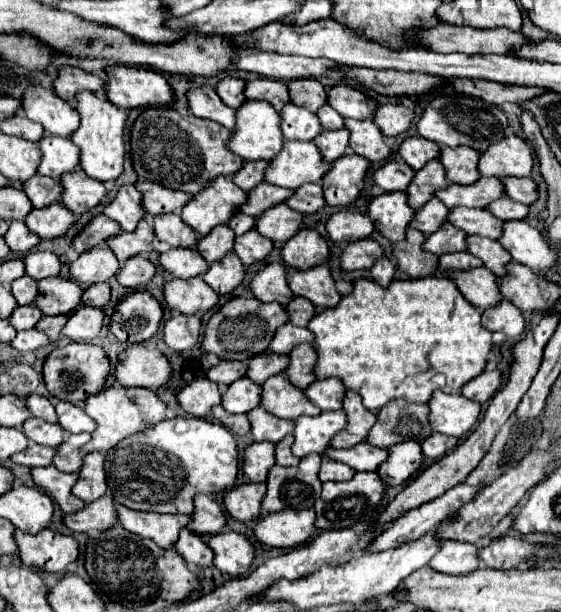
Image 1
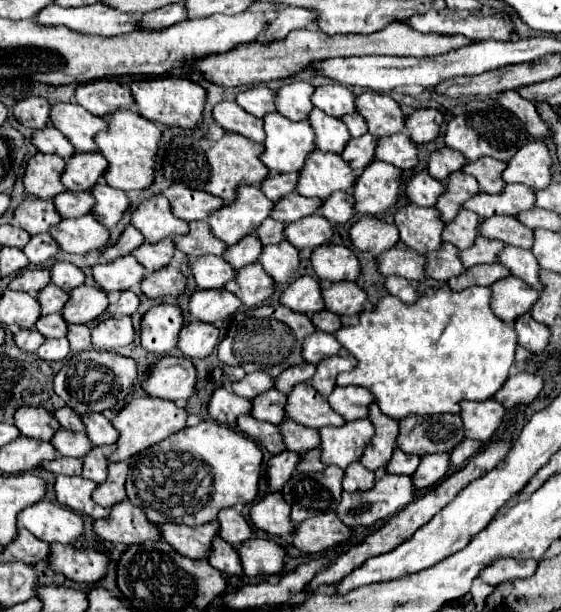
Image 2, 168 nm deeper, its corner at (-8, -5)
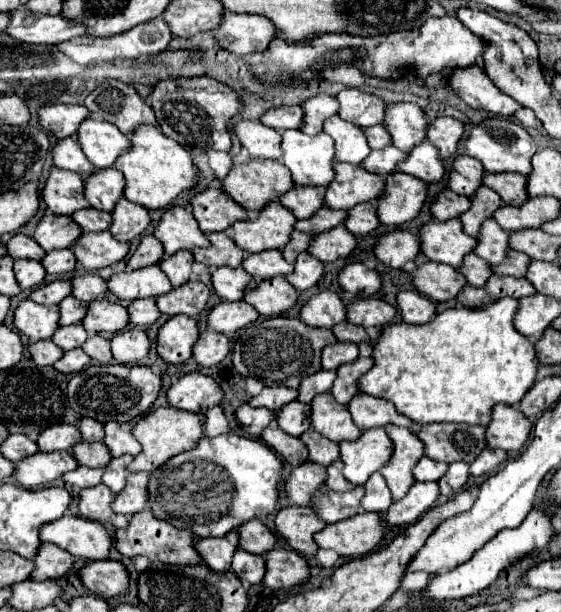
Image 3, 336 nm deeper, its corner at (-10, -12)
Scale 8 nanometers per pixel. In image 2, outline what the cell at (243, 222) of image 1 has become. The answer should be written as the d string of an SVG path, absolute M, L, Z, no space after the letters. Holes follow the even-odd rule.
M266 219L258 229L256 229L256 235L260 237L260 241L264 245L276 245L276 243L282 243L286 237L284 237L284 227L286 223L280 223L280 221L274 221L274 219Z

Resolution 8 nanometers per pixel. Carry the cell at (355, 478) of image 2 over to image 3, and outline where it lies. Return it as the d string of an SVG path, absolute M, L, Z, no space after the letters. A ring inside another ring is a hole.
M374 472L366 480L364 488L366 488L366 494L362 498L362 508L366 512L382 512L382 510L386 510L392 504L390 490L386 488L386 482L382 480L382 476L378 472Z

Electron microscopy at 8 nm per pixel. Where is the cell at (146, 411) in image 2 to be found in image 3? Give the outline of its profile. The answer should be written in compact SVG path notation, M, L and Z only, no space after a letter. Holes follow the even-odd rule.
M156 408L152 412L142 414L134 428L132 428L132 436L140 442L142 452L134 456L134 460L128 466L128 472L152 472L154 468L158 468L158 464L164 464L170 456L176 456L178 452L190 450L194 448L196 440L202 438L202 422L200 416L194 412L186 412L186 410L178 410L178 408Z

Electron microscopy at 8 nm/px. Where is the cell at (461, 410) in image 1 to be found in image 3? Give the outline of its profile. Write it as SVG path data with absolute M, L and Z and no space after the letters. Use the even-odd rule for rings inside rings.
M496 404L492 410L492 420L486 426L486 444L490 448L516 452L526 442L530 428L532 422L522 412L518 412L518 408Z

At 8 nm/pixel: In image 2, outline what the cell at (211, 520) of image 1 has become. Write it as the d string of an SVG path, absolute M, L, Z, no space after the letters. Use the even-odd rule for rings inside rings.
M222 509L218 521L220 521L220 537L230 541L234 547L240 547L244 541L254 537L254 529L238 509Z

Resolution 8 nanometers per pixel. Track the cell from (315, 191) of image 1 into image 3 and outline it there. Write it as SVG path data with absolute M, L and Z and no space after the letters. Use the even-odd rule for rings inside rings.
M362 202L362 204L356 204L354 208L350 208L348 216L344 218L344 226L354 236L362 236L362 234L372 232L378 226L374 202Z

